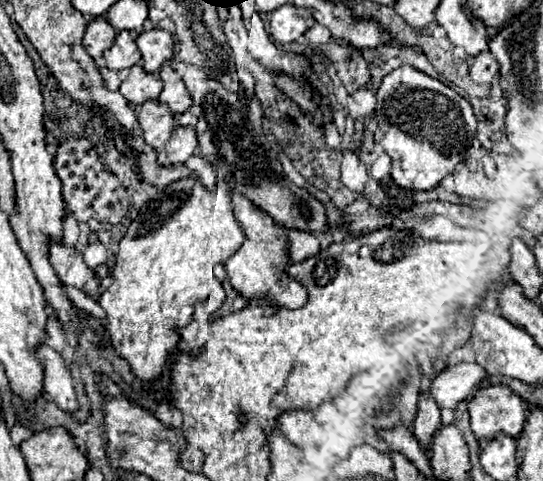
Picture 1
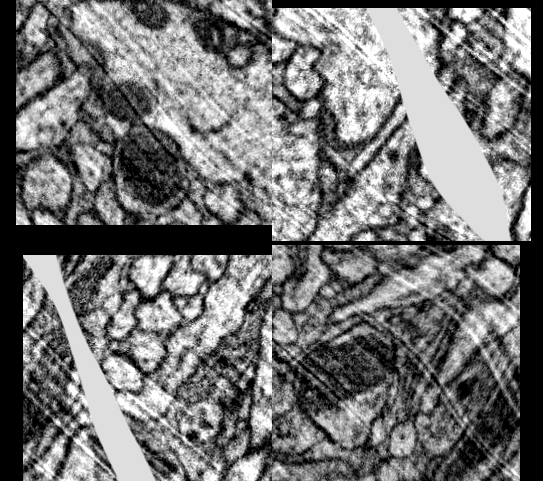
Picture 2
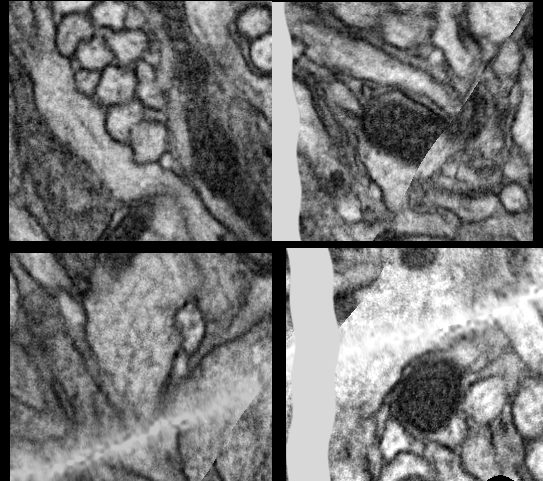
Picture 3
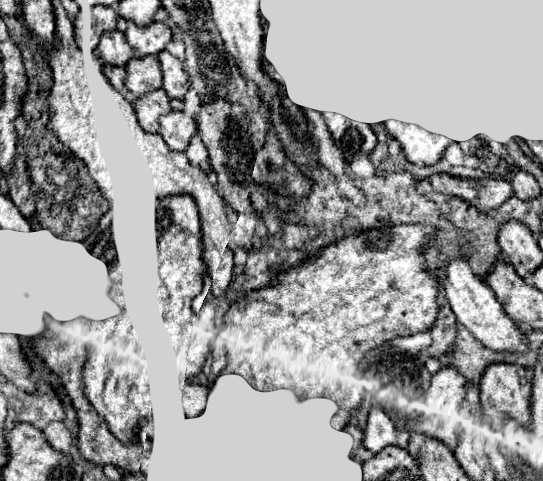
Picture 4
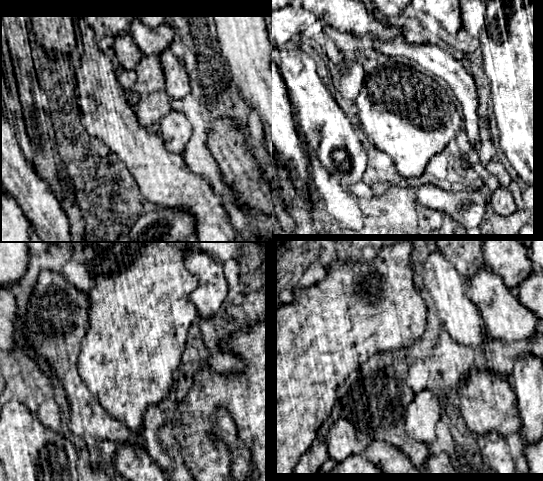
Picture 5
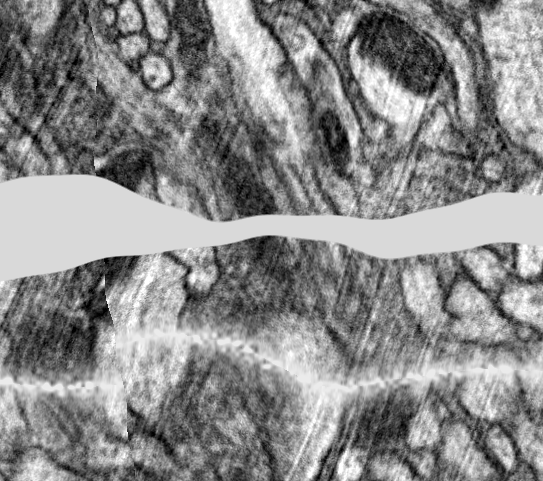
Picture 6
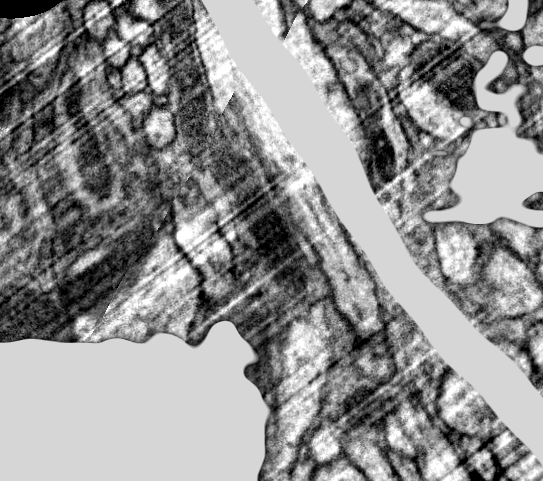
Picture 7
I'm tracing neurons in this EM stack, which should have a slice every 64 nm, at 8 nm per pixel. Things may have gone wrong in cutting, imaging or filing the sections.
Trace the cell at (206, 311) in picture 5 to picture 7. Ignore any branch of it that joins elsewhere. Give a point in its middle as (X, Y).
(197, 232)

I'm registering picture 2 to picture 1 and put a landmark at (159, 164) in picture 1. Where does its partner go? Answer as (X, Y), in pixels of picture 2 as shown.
(140, 391)

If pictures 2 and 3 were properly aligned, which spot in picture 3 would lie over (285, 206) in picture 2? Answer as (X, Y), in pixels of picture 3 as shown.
(209, 448)

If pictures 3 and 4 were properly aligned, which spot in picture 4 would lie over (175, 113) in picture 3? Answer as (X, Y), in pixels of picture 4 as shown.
(201, 105)

